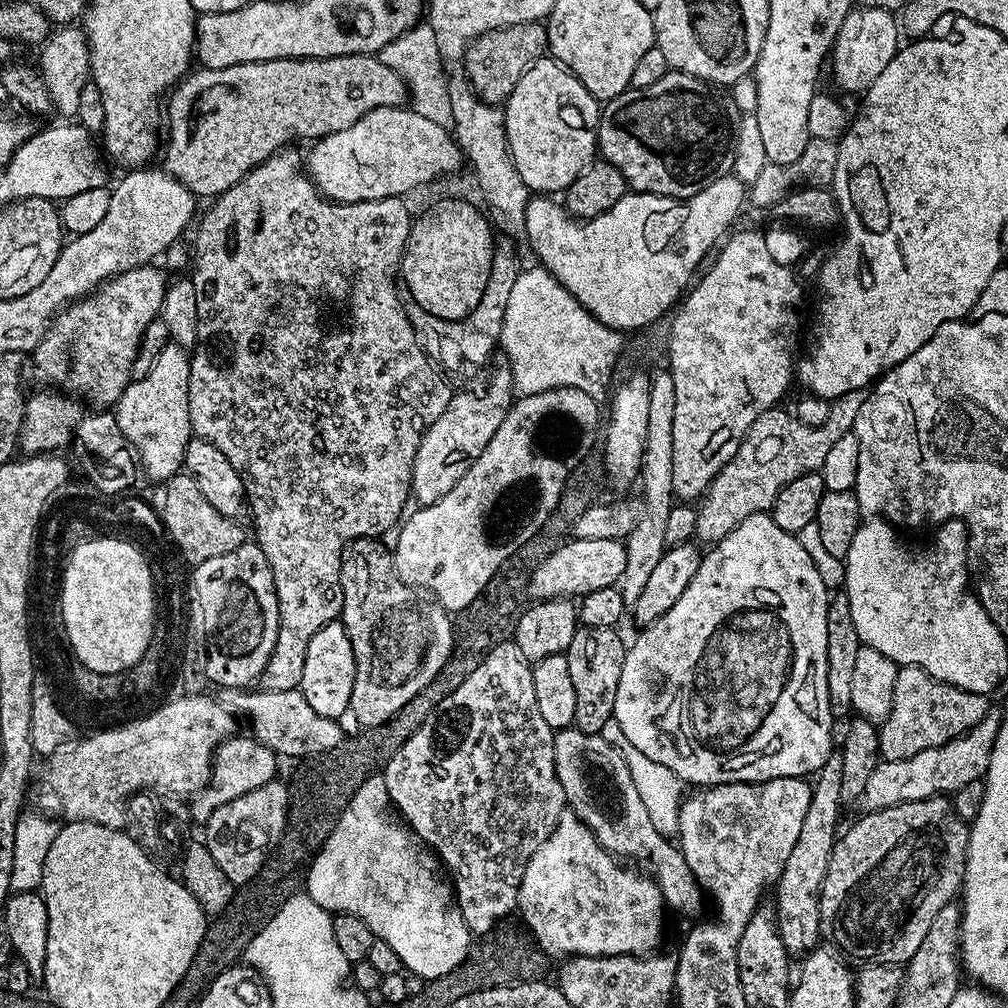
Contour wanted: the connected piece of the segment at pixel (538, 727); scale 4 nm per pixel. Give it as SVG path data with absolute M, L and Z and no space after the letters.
M501 642L489 648L488 653L477 663L475 670L464 679L462 686L458 686L458 690L442 698L442 702L438 702L438 706L428 715L426 722L422 722L422 726L418 726L416 733L404 743L398 754L394 754L392 761L383 765L382 775L386 782L386 790L397 813L417 837L435 853L439 863L443 867L444 864L448 867L447 875L456 894L456 904L462 910L462 918L473 937L484 937L501 921L517 911L520 883L526 870L526 862L530 862L534 850L538 850L538 846L542 846L542 842L546 842L546 838L554 834L554 826L558 826L560 815L566 810L564 791L562 784L558 782L554 766L555 737L556 732L550 726L546 726L542 713L538 711L538 698L534 698L532 664L525 660L515 642Z

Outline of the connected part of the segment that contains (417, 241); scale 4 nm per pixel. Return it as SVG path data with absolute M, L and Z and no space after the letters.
M471 199L438 202L412 221L412 229L404 247L404 257L400 259L399 275L402 284L408 287L410 295L416 299L416 308L421 312L434 314L442 322L455 322L466 318L482 302L486 282L490 278L492 251L496 245L494 228L489 217L474 206Z

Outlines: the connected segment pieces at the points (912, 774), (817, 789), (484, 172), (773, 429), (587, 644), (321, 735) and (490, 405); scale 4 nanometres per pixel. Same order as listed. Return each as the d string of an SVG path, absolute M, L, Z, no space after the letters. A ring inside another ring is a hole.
M989 707L988 712L966 734L946 742L942 746L934 746L930 750L922 750L922 754L914 754L901 760L881 759L876 765L874 774L866 782L866 790L862 797L863 807L868 810L889 808L895 804L918 802L931 796L948 796L969 782L983 780L988 775L990 754L994 750L994 738L998 738L1001 709Z
M833 754L826 758L819 772L815 773L809 809L801 825L801 833L786 858L782 874L774 885L776 892L776 912L774 919L779 937L786 947L789 957L800 958L812 952L821 941L820 934L820 894L825 880L826 866L832 847L838 839L836 824L842 807L842 758Z
M463 74L448 76L448 94L454 112L451 133L456 138L456 145L460 148L463 159L472 163L472 168L480 179L478 188L481 193L484 191L484 200L489 204L486 212L495 231L513 238L523 237L530 193L526 182L522 182L508 149L503 111L497 105L480 99Z
M863 391L847 392L836 397L831 401L832 412L820 426L804 425L791 411L783 412L780 406L760 415L754 426L750 426L742 446L738 446L738 454L722 466L699 501L695 539L704 546L717 544L726 538L726 534L730 534L730 530L734 530L734 526L738 526L738 522L750 518L750 514L768 512L774 506L782 486L794 482L794 478L802 478L802 474L820 472L834 442L855 429L864 397Z
M580 626L568 647L570 679L574 681L574 727L583 732L603 733L606 722L614 718L614 698L618 694L618 678L622 678L626 651L626 640L618 633L616 628L606 626Z
M220 688L218 699L229 712L237 717L248 719L251 735L265 744L277 757L300 756L315 758L322 752L328 752L346 739L346 732L340 729L340 720L331 720L322 714L316 714L310 702L301 694L299 688L294 690L237 690Z
M500 358L496 365L491 365L492 373L481 392L457 391L452 401L442 410L442 418L434 422L424 432L422 442L418 446L418 454L414 454L414 470L412 471L411 499L423 506L438 502L438 498L446 498L458 482L474 466L478 454L486 450L486 442L494 438L498 426L506 418L514 403L514 378L508 360Z

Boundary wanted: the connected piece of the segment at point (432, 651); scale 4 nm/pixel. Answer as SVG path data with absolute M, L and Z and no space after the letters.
M349 539L340 554L340 581L344 605L339 619L350 638L350 646L354 646L356 663L350 716L360 723L361 729L378 726L398 714L398 710L402 710L402 706L406 706L410 698L414 698L426 686L430 686L430 682L434 682L434 678L446 666L454 651L453 617L439 602L425 598L412 585L400 581L389 545L387 548L376 540L379 539Z

